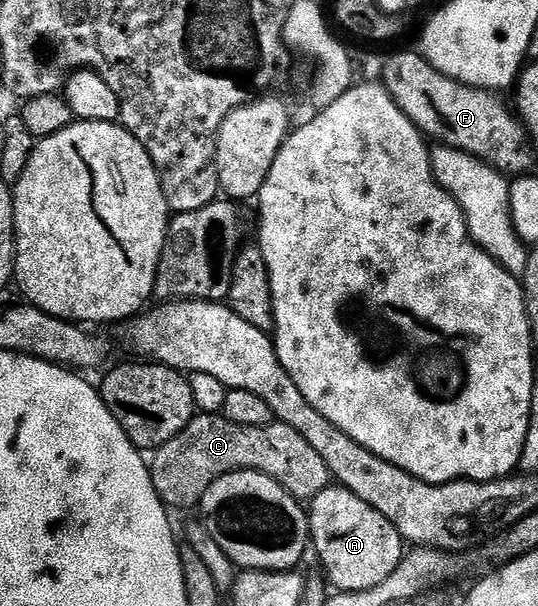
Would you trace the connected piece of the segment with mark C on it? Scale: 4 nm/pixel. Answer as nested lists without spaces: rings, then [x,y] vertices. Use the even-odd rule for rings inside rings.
[[[197,413],[174,440],[151,455],[152,483],[164,505],[176,510],[199,507],[205,492],[222,476],[239,470],[257,470],[282,484],[295,497],[311,500],[330,485],[328,466],[294,428],[279,420],[270,426],[239,426],[220,414]]]

